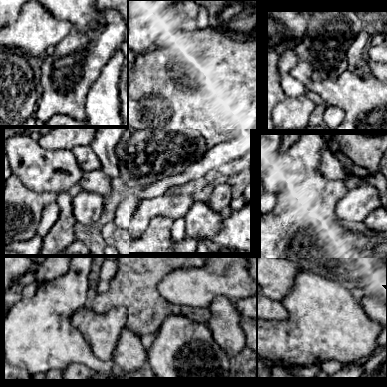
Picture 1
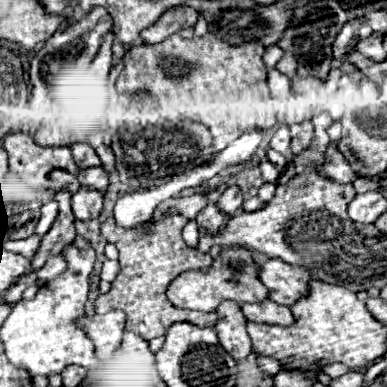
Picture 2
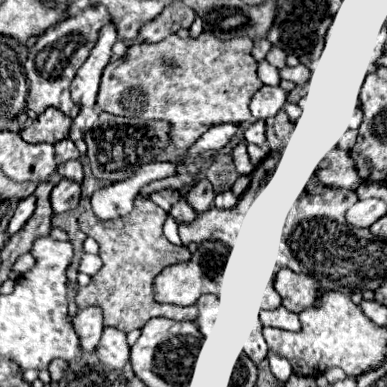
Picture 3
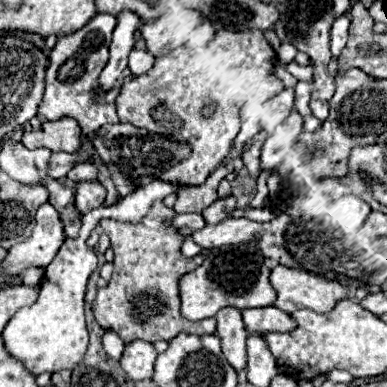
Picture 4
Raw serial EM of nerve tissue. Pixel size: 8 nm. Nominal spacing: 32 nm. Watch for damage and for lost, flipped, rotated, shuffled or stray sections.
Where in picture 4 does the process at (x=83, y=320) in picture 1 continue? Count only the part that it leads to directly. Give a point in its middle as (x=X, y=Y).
(x=113, y=346)

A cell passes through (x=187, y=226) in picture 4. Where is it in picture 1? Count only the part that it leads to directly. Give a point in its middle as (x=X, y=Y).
(x=202, y=223)

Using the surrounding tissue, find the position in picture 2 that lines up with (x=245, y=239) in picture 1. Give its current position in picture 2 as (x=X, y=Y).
(x=257, y=239)

